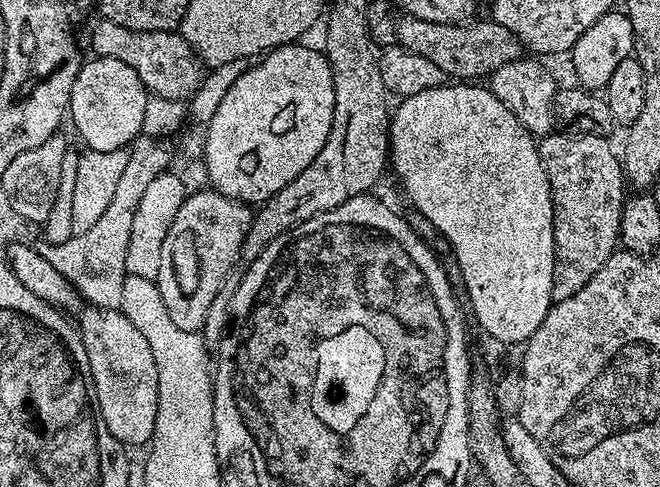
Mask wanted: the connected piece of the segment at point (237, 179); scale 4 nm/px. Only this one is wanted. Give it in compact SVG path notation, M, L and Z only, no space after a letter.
M293 42L272 49L271 52L261 55L240 75L238 82L234 82L234 86L230 86L230 90L226 90L226 98L222 98L218 110L214 110L214 118L210 118L210 122L206 125L202 163L204 163L205 170L208 171L208 180L212 183L209 185L223 196L242 200L249 206L263 204L274 194L278 194L278 190L282 190L282 186L286 186L286 182L294 182L294 178L298 178L298 174L302 174L302 170L306 170L306 166L310 166L310 162L314 162L314 158L318 158L318 150L322 150L322 146L326 146L326 138L330 134L333 118L334 78L328 65L328 57L324 55L323 51L319 47L307 48L304 42Z

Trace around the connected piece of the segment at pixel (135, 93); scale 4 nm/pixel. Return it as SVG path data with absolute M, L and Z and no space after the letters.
M109 56L93 57L81 65L71 87L69 119L72 120L87 149L110 150L125 148L141 135L144 111L150 94L137 71L126 62Z

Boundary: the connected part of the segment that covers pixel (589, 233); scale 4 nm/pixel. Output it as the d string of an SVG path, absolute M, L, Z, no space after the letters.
M553 130L547 136L539 137L538 147L540 149L540 161L546 170L546 178L550 182L550 194L552 195L552 213L554 214L554 282L552 283L553 301L565 300L570 298L570 294L578 294L578 290L582 290L582 286L586 286L586 282L590 282L590 278L594 278L594 274L598 274L598 270L602 270L602 266L606 262L606 258L610 258L613 252L617 251L618 241L620 239L620 219L622 218L622 210L626 199L626 177L622 167L621 157L612 149L612 144L608 141L609 137L604 134L594 132L569 132L567 130Z

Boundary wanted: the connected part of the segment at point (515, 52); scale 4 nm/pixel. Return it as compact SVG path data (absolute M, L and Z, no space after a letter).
M401 15L396 21L395 43L406 51L434 62L453 81L476 82L479 76L491 77L498 66L506 66L506 62L519 60L522 56L521 42L513 32L506 30L506 26L498 26L491 18L480 19L472 18L463 24L447 24Z

